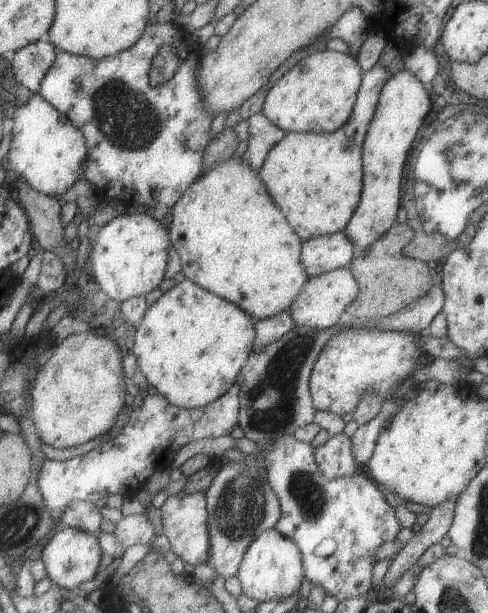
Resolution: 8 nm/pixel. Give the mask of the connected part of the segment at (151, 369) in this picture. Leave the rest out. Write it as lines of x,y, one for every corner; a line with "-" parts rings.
185,279
162,293
148,306
127,350
134,355
146,383
152,385
166,402
184,409
202,407
218,399
235,384
236,375
252,352
252,341
256,335
254,322
255,319
234,303

